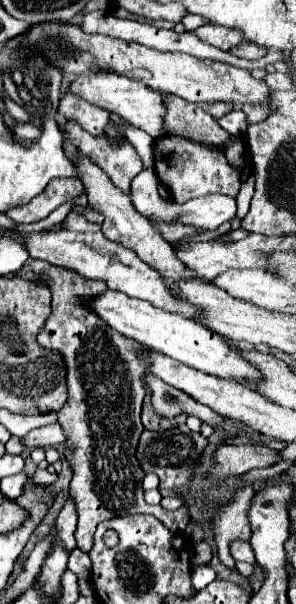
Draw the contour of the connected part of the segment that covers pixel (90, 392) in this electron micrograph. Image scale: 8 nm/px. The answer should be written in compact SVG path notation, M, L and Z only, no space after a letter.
M32 259L28 261L22 269L20 275L24 279L36 279L42 277L46 285L52 291L52 313L46 319L44 327L38 333L38 345L44 349L56 351L62 355L62 361L66 365L66 387L68 387L68 399L58 411L58 421L66 425L66 433L70 433L66 447L74 445L74 479L70 483L70 495L76 501L78 507L78 527L76 527L76 543L78 549L88 553L94 543L94 531L100 521L106 521L110 517L120 517L120 515L134 515L134 513L150 513L156 519L160 519L174 535L182 535L186 525L190 523L192 515L186 505L182 505L176 511L166 511L160 505L152 507L144 503L144 489L142 489L142 479L144 471L136 459L136 447L138 439L144 431L140 423L140 409L142 401L146 395L146 385L144 385L144 375L148 373L146 361L142 361L142 353L148 351L148 347L140 345L134 339L124 337L122 333L114 331L106 321L102 321L90 307L88 303L102 295L106 291L106 285L102 281L86 281L78 277L78 273L62 267L54 267L46 261Z

